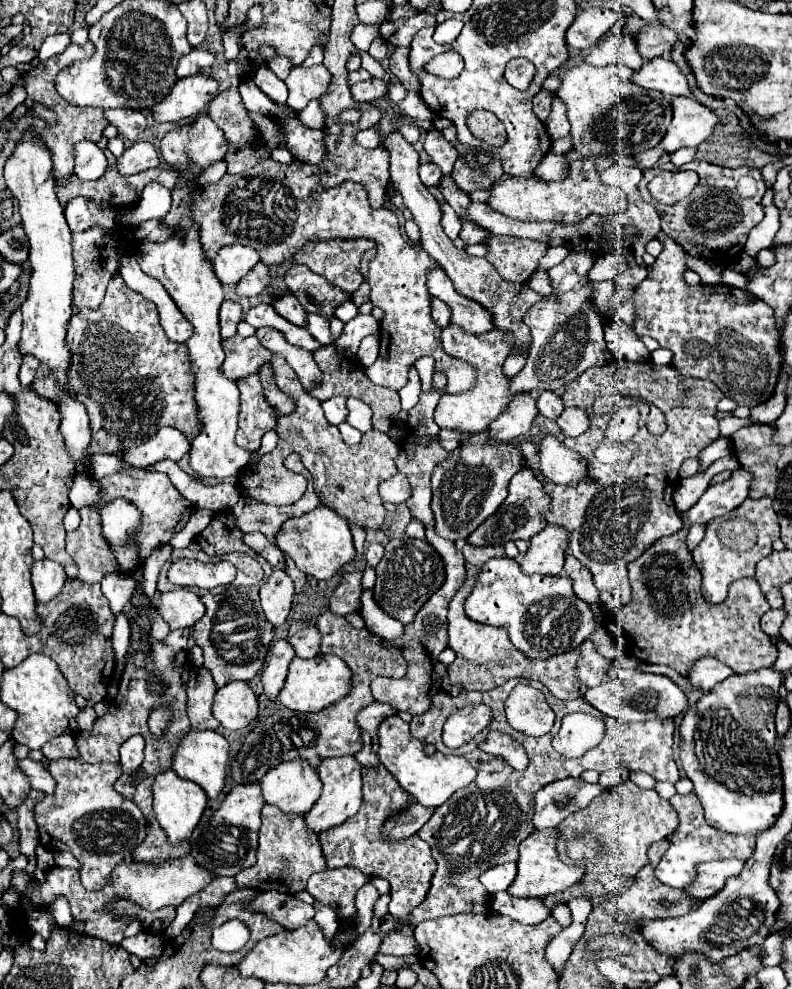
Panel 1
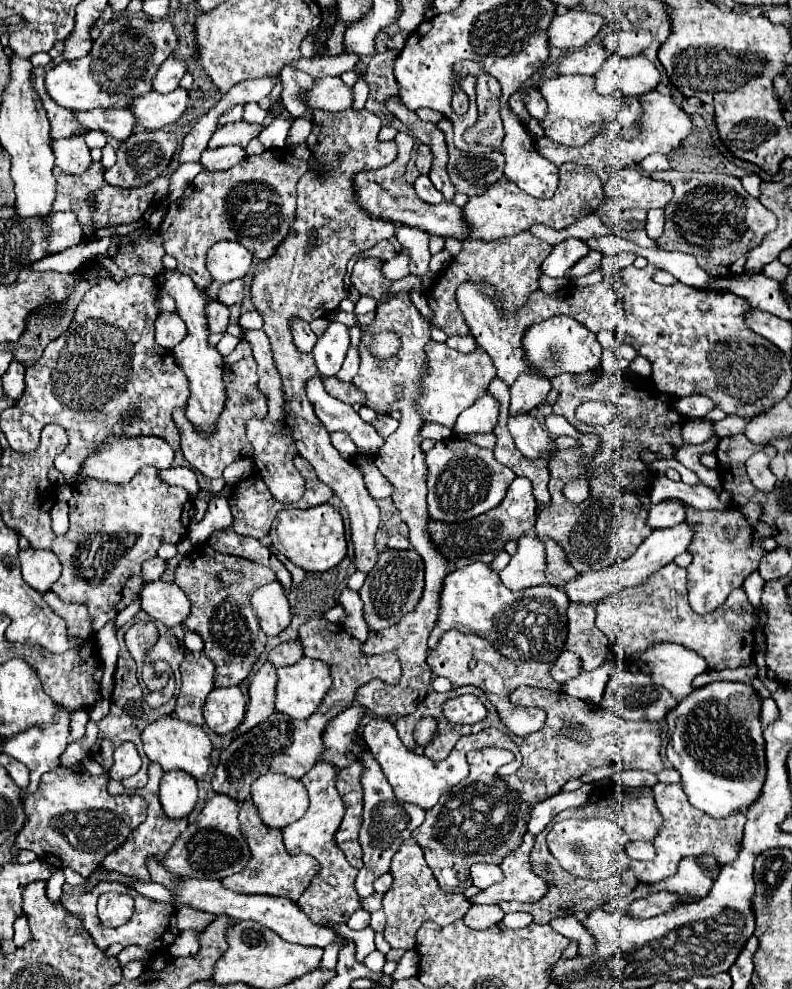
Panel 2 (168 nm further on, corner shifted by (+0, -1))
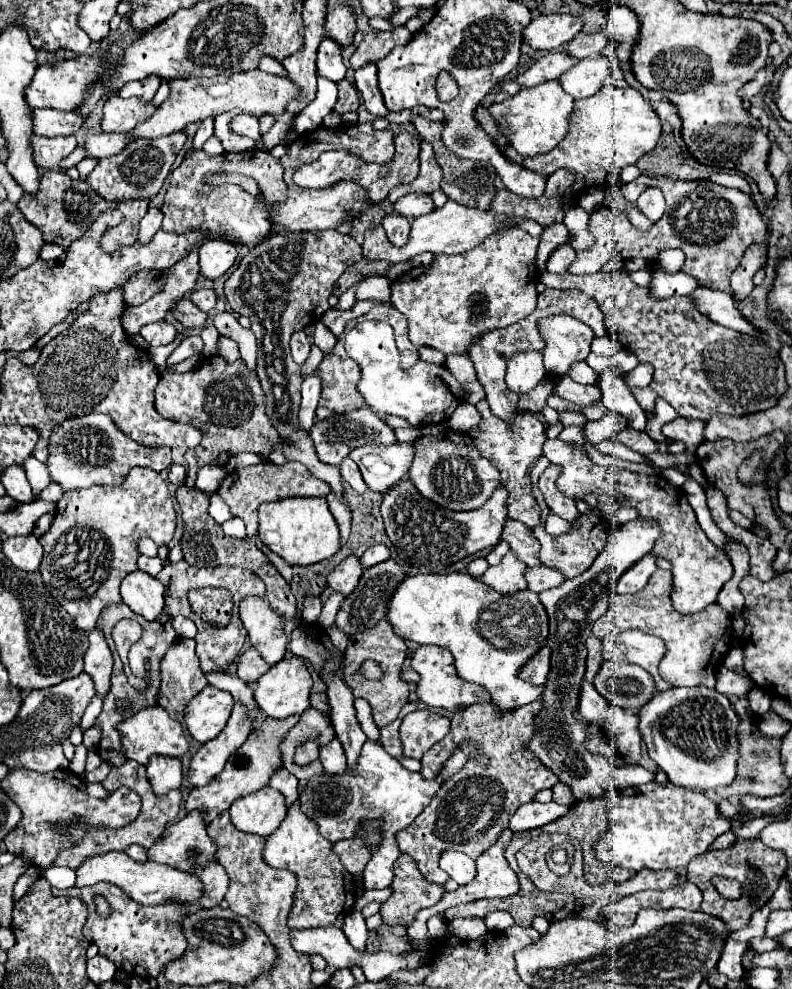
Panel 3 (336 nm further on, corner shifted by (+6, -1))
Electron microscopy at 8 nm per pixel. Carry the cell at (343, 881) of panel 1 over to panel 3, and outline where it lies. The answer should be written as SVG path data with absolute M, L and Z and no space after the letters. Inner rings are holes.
M295 802L281 822L279 830L265 840L263 858L267 866L287 868L297 876L297 890L293 894L293 906L287 918L291 930L307 930L319 926L343 926L343 918L353 910L355 904L355 886L353 876L343 868L337 854L333 854L333 844L325 840L317 824L309 820Z

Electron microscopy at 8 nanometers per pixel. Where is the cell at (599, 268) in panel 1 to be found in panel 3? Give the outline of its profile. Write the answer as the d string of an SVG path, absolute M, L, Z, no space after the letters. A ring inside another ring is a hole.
M569 234L569 240L565 242L565 246L559 246L549 256L549 262L545 262L545 270L555 274L565 274L573 262L573 256L575 256L575 250L571 248L571 234Z

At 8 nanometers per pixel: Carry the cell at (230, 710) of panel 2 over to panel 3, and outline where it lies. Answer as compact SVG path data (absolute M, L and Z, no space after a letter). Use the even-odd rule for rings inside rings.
M205 686L185 708L185 726L197 742L213 740L229 720L233 698L229 692Z

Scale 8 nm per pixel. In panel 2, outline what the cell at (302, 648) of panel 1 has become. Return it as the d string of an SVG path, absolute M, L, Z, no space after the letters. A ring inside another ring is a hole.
M291 640L291 642L283 642L277 648L273 648L267 656L269 662L273 662L275 666L289 666L295 664L303 658L303 644L299 640Z

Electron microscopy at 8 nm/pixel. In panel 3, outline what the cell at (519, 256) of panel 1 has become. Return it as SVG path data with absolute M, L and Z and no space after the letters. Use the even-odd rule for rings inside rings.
M503 228L491 234L469 252L455 256L435 256L429 266L411 268L391 282L391 304L407 318L409 340L413 346L429 346L445 356L467 354L469 346L489 330L505 328L529 316L537 306L537 244L539 238L523 232L521 228Z

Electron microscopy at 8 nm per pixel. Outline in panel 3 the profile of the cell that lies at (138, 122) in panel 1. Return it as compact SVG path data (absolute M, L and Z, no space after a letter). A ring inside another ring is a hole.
M33 110L33 132L37 136L65 136L77 134L85 128L85 120L79 114L57 110Z

